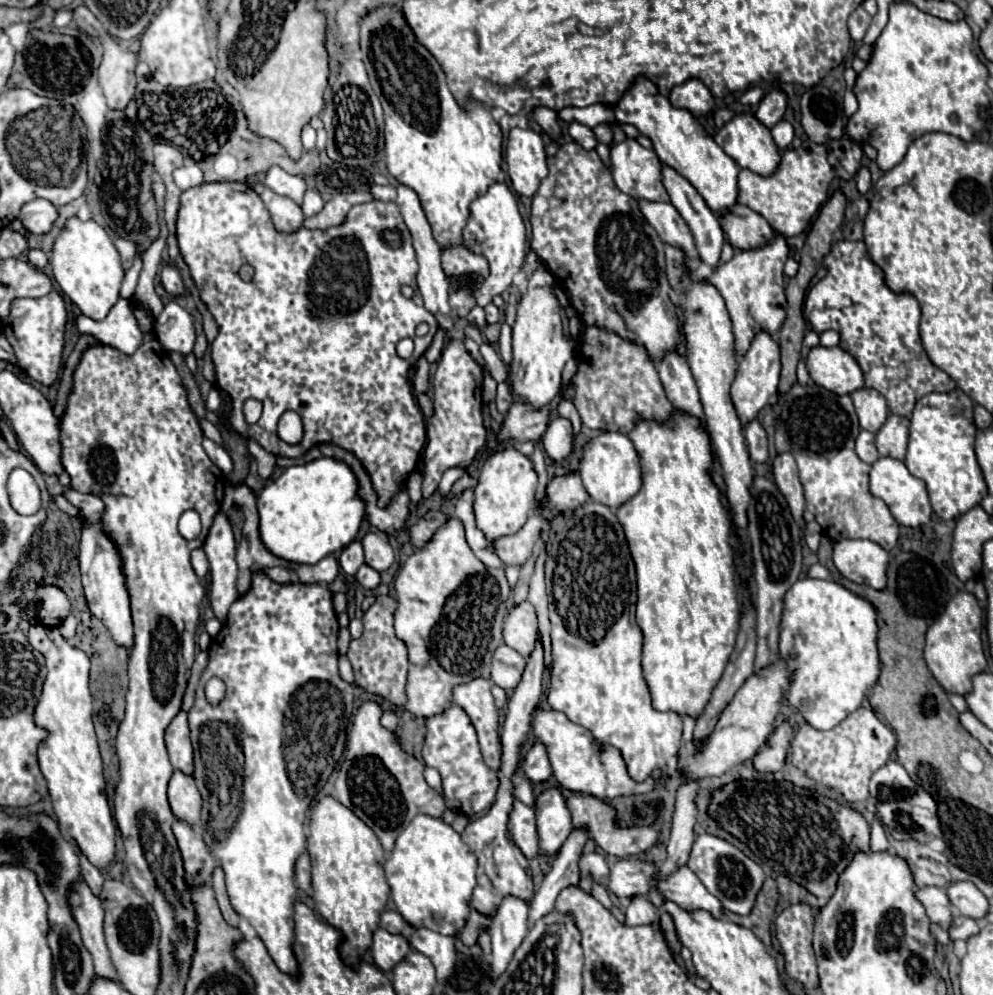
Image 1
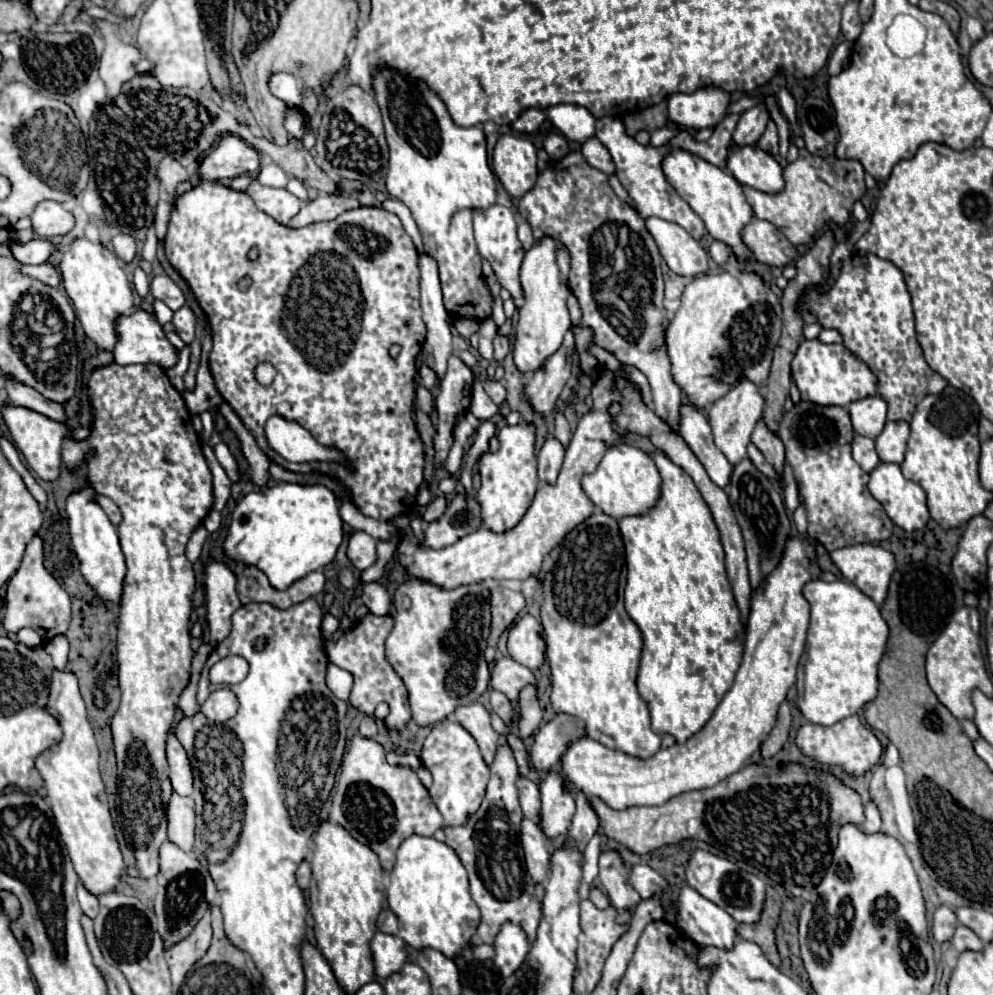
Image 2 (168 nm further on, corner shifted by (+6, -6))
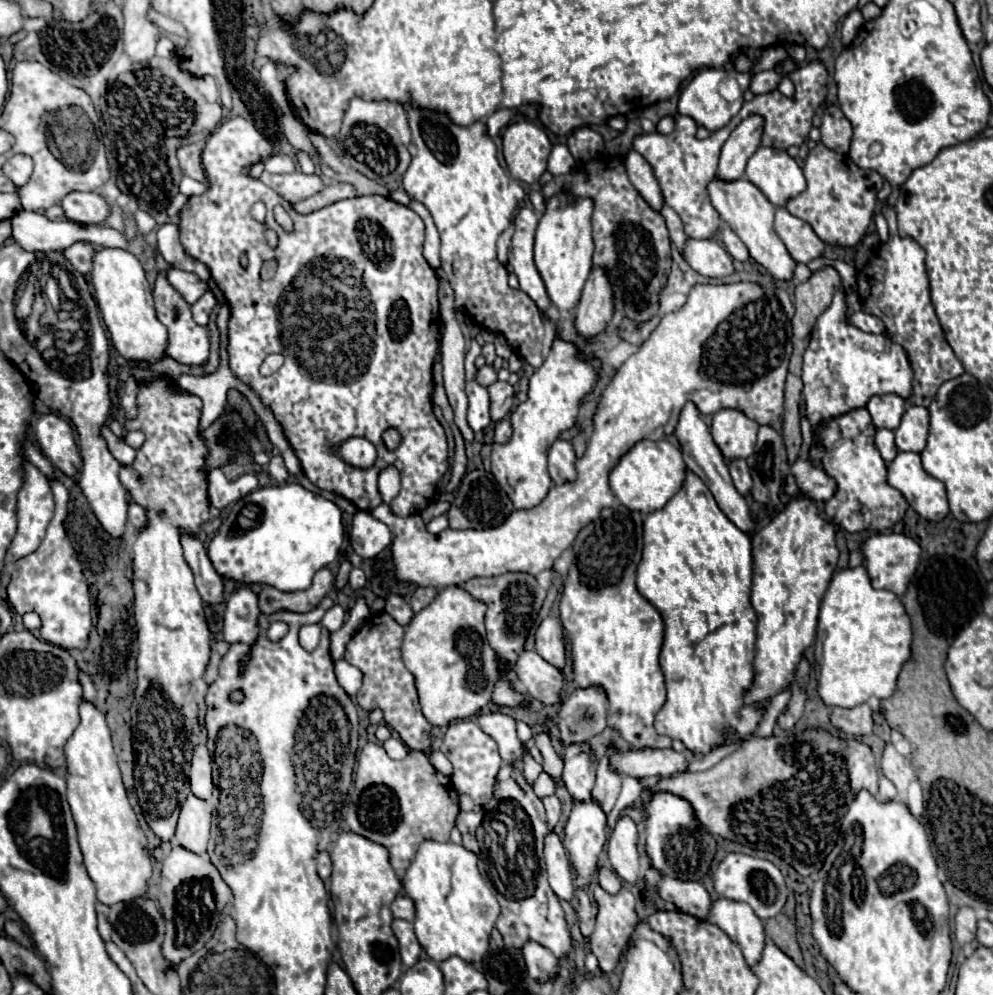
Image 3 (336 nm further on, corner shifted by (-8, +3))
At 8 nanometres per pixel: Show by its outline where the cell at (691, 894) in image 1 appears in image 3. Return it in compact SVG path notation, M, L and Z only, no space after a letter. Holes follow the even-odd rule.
M719 898L713 902L707 920L725 930L727 936L739 944L745 960L751 966L761 960L765 948L765 928L749 904Z

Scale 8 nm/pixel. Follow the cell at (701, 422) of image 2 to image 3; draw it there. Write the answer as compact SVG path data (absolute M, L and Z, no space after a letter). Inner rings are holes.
M733 460L729 466L729 472L731 472L733 484L739 490L739 494L743 494L743 496L751 494L751 474L749 474L747 462L745 460Z

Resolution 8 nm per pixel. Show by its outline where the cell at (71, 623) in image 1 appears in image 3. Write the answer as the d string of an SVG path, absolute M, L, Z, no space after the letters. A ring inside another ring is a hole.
M79 672L79 680L81 680L81 684L83 684L83 698L85 698L87 702L93 702L93 704L95 704L95 700L97 700L97 692L95 692L95 686L93 686L91 678L89 678L87 674Z

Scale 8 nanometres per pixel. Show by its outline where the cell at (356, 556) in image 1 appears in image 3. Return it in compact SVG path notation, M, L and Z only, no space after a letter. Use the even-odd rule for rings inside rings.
M353 568L353 570L351 570L351 574L349 574L349 586L351 586L353 590L361 590L361 588L365 586L365 582L367 582L367 578L365 578L363 570Z

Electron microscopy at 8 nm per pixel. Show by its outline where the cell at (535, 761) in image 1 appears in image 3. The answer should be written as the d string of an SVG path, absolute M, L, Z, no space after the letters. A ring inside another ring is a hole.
M599 686L577 688L561 706L559 730L565 744L587 742L607 726L607 696Z

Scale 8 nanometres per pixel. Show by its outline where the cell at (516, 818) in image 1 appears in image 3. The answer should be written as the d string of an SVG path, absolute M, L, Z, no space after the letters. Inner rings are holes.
M555 832L547 834L547 838L545 838L545 862L547 862L549 884L551 884L553 892L561 900L571 902L575 898L571 866L569 866L569 858L565 854L565 848Z

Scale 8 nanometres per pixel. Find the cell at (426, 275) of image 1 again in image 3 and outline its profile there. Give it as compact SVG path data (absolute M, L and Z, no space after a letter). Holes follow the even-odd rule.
M447 280L439 282L439 310L443 316L443 336L441 336L441 364L443 364L443 378L445 378L445 390L449 404L455 412L455 424L459 426L463 438L467 444L471 444L474 439L474 432L467 424L467 394L465 394L465 370L463 370L463 360L465 360L465 338L461 332L459 322L455 320L453 314L453 290Z

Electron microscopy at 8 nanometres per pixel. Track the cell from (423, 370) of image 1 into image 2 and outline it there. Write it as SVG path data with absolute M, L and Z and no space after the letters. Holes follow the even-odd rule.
M417 385L417 399L415 399L417 409L425 411L425 413L433 413L433 395L429 389L425 389L423 385Z

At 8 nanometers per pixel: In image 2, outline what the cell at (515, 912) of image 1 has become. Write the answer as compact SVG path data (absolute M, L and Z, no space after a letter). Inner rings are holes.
M507 921L501 931L497 933L495 941L495 965L501 971L503 977L509 977L525 959L527 951L529 951L529 939L525 937L525 931L521 929L521 925L515 925L511 921Z

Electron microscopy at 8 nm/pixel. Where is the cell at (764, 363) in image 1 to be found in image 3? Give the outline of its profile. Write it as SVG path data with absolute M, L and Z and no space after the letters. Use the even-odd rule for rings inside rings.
M719 410L713 414L711 436L719 446L725 462L749 458L757 442L759 424L737 410Z

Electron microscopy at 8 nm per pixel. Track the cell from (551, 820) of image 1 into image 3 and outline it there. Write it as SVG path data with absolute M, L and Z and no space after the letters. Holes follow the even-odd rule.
M569 744L563 754L563 782L573 800L589 800L595 784L595 752L587 744Z

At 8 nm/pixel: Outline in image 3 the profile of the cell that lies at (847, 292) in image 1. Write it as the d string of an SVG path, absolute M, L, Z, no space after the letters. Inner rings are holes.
M885 204L881 208L887 224L889 224L889 242L881 246L877 256L873 256L867 266L859 272L859 296L863 300L863 310L869 314L879 316L887 326L887 336L901 344L911 360L911 368L915 372L913 378L913 396L909 404L917 406L929 406L935 398L937 388L953 380L955 376L961 376L963 364L957 360L955 352L945 340L945 332L937 320L935 308L929 298L929 278L925 270L925 252L923 248L911 240L901 238L897 234L897 216L893 206Z

